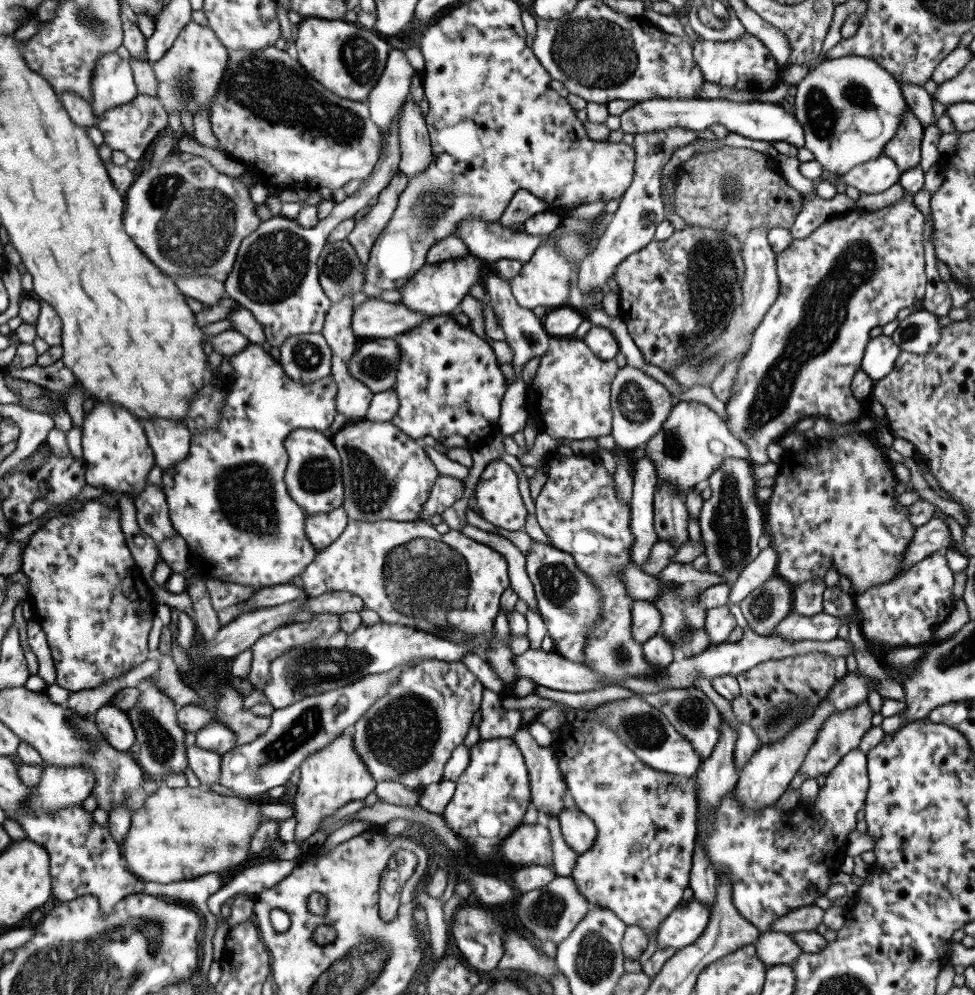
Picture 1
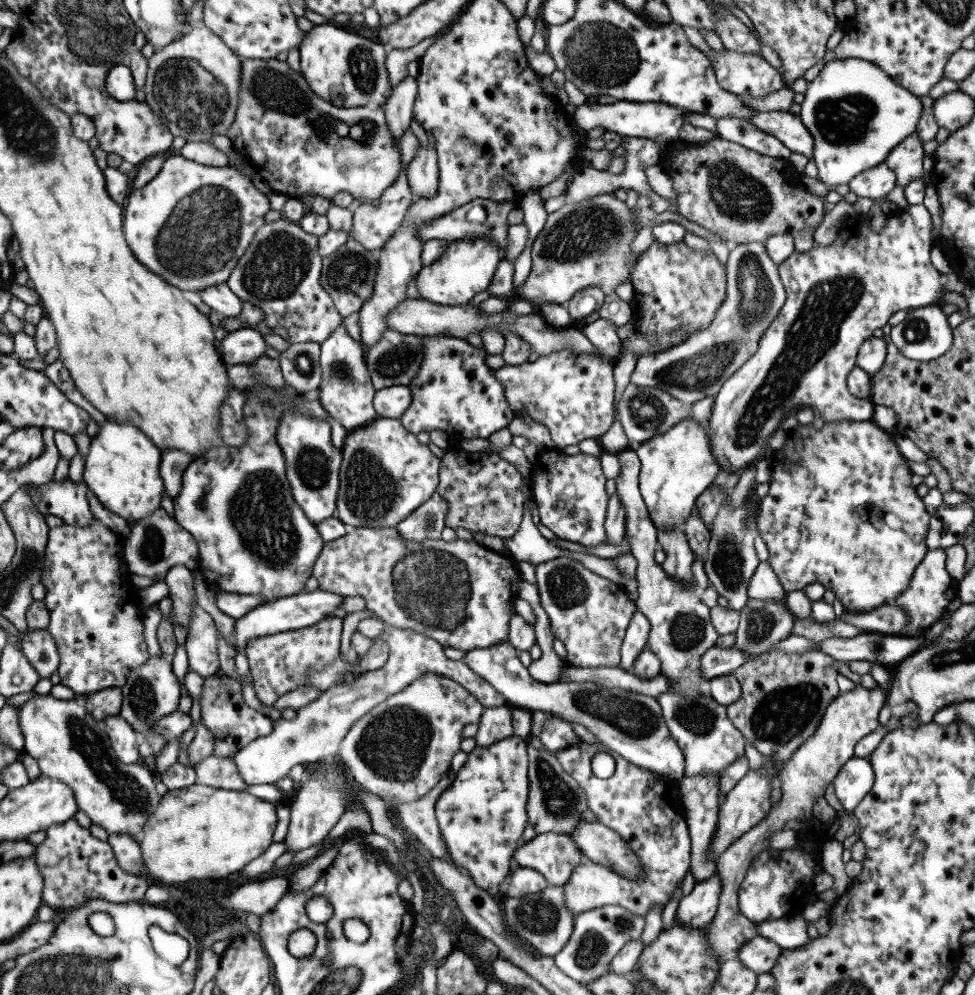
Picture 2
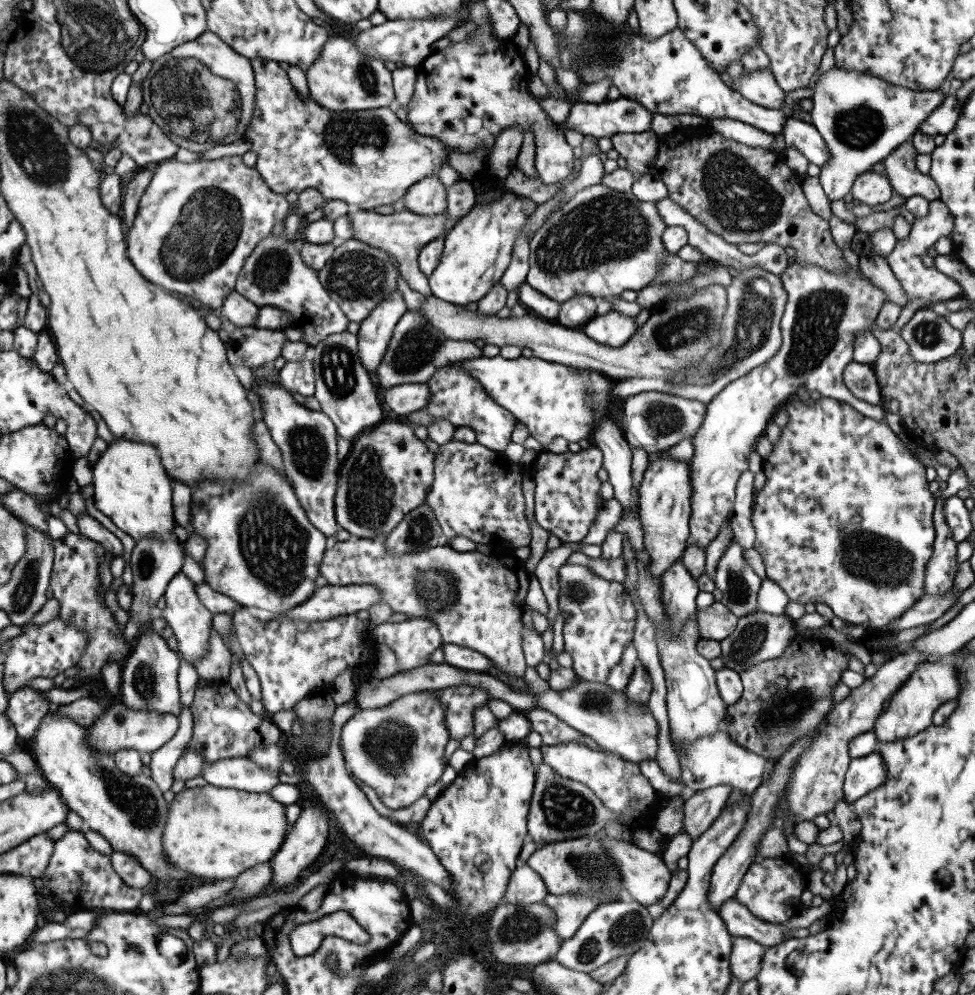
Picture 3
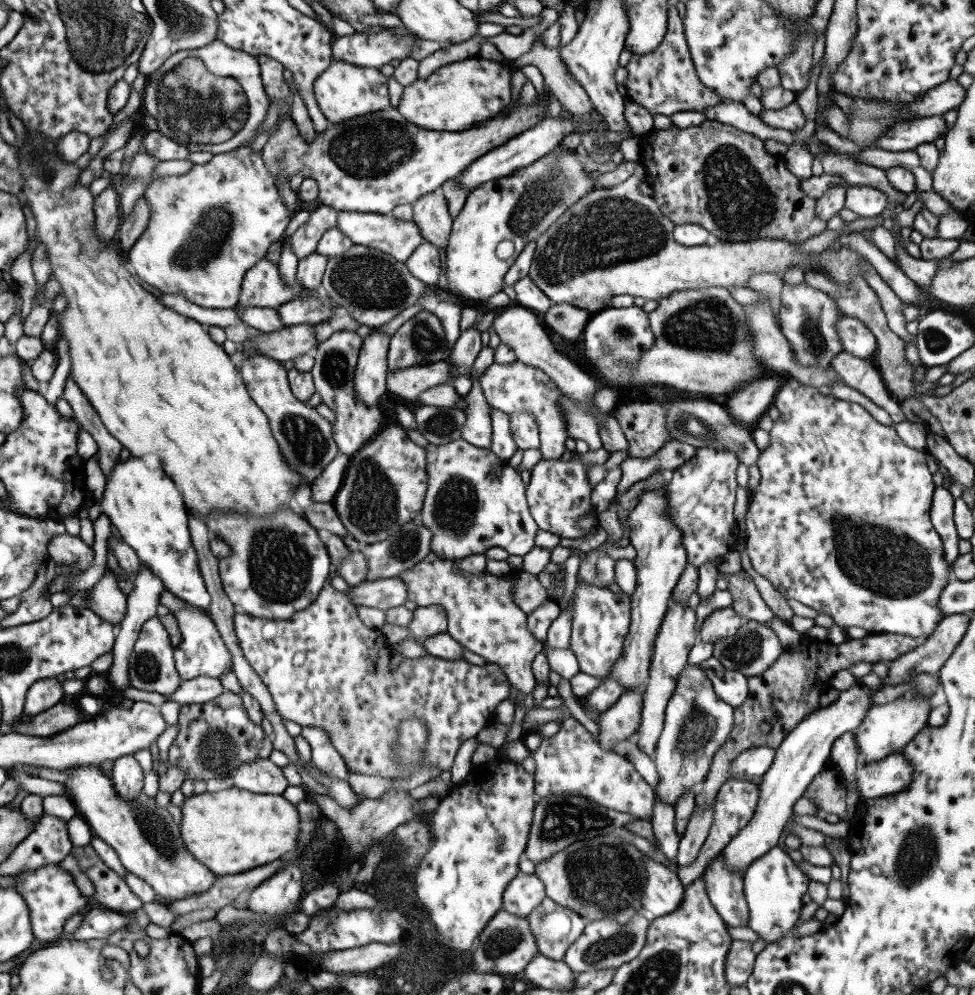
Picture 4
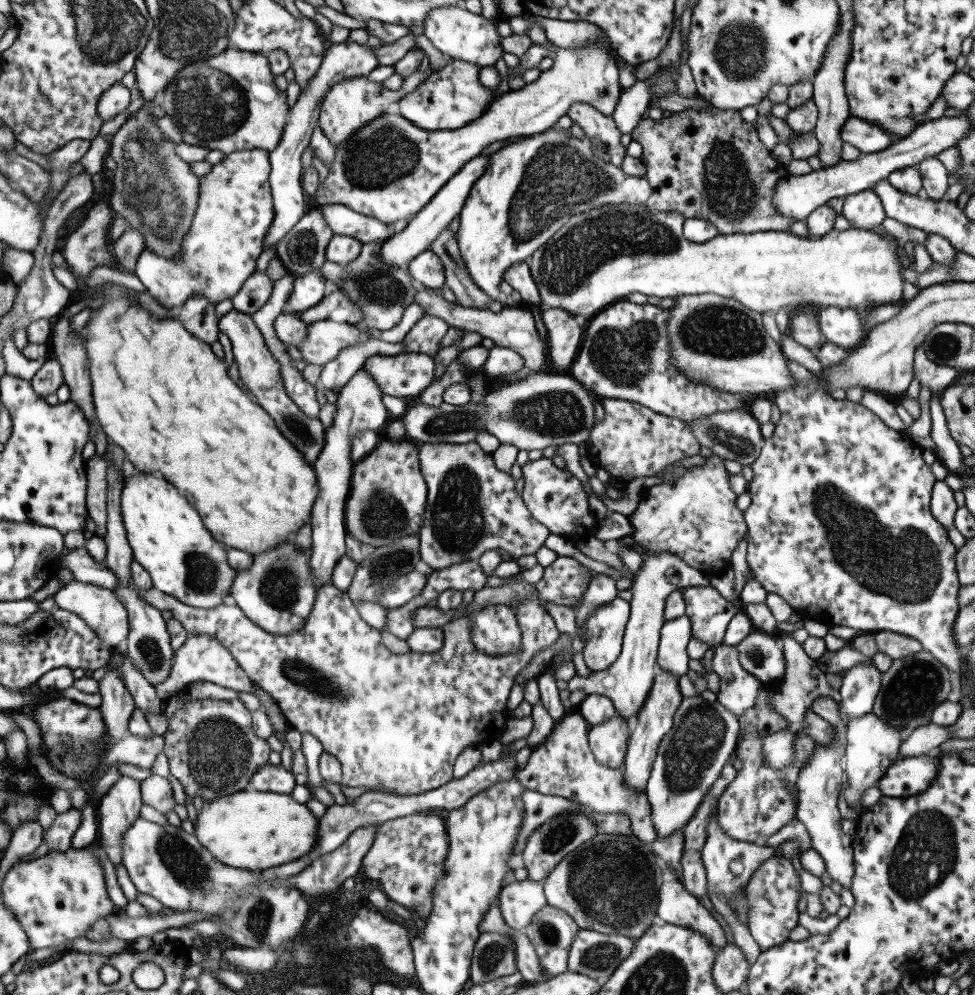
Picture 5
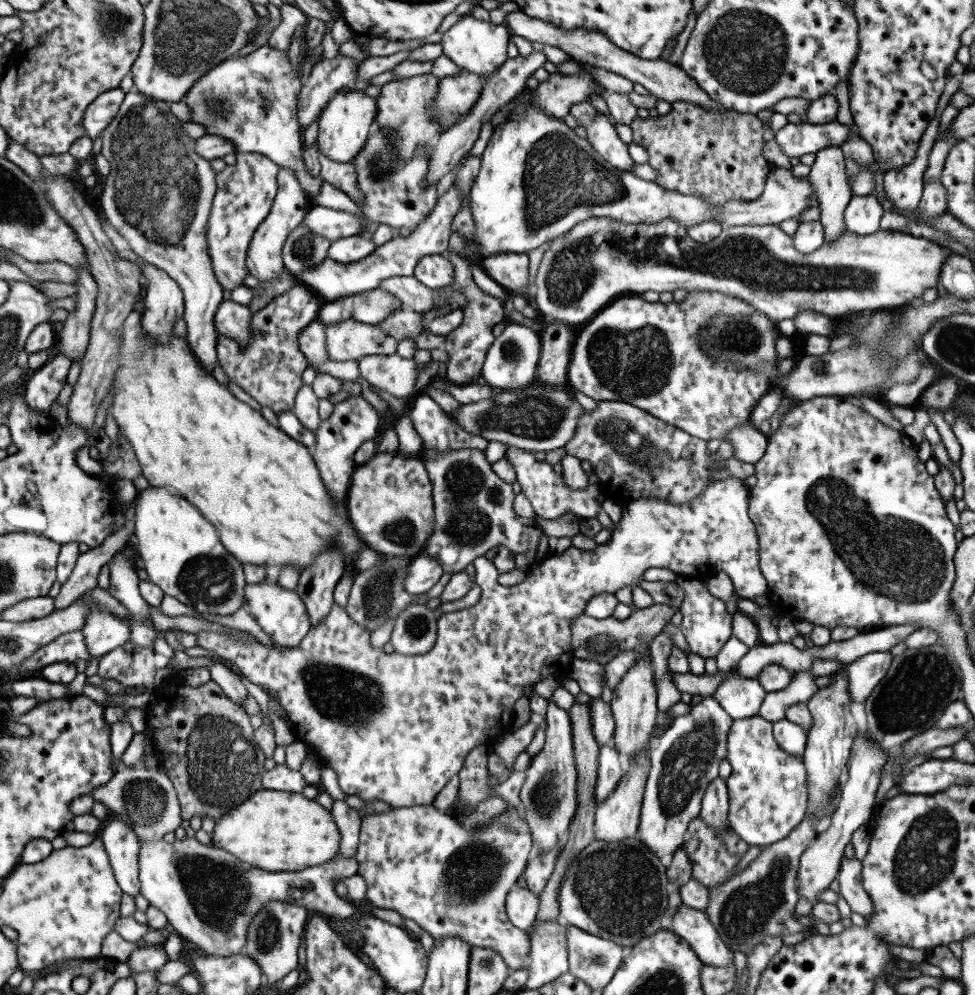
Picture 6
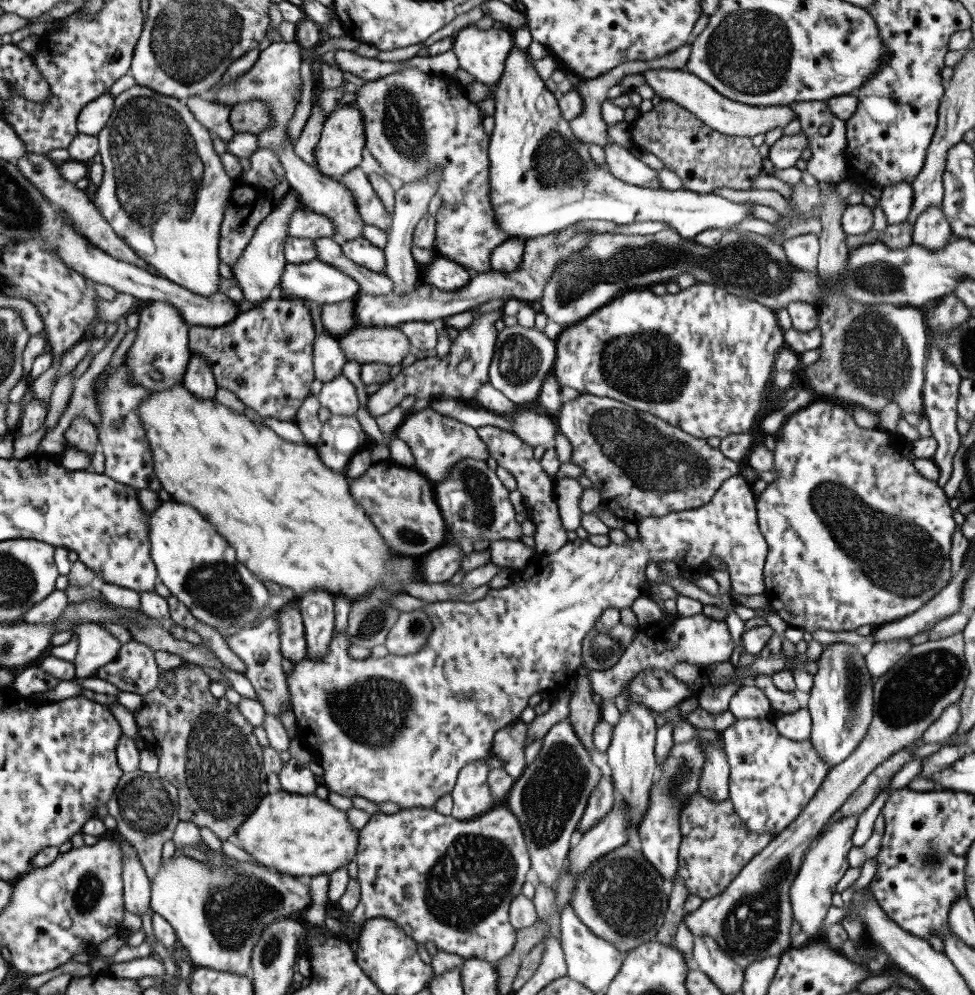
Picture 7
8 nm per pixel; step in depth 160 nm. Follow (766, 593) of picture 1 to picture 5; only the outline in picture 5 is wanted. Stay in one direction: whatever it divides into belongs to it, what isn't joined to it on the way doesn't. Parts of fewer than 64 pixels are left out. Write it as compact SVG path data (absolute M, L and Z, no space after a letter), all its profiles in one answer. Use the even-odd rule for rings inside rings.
M752 629L734 646L739 664L763 683L777 685L784 675L784 656L777 636Z

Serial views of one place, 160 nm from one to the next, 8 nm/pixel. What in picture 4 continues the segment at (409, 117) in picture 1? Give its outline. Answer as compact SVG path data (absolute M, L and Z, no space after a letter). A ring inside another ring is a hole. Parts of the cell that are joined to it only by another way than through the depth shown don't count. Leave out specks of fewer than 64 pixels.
M441 190L420 196L411 204L411 221L425 241L436 246L439 252L446 250L452 219Z

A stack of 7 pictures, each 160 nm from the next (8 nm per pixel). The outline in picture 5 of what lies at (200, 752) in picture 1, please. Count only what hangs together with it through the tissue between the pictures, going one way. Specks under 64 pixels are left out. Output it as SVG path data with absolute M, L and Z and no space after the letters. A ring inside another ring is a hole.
M267 762L254 772L244 790L289 795L295 785L293 774L290 771Z

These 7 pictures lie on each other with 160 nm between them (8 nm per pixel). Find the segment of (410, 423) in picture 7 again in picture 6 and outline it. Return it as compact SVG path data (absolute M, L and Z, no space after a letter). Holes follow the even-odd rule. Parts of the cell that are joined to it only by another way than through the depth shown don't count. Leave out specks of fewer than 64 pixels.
M424 393L416 396L407 415L421 439L419 457L428 450L473 448L483 451L489 442L482 436L466 433Z

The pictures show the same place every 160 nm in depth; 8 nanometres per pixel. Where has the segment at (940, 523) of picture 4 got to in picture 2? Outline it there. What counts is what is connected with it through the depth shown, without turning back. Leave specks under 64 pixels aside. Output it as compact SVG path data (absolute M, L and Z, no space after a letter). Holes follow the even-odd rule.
M942 548L928 550L915 567L907 588L891 603L891 606L903 612L903 616L908 616L908 624L899 636L919 636L919 632L940 620L947 610L947 604L951 603L954 596L958 596L958 581L947 574L944 567L945 557L945 551Z

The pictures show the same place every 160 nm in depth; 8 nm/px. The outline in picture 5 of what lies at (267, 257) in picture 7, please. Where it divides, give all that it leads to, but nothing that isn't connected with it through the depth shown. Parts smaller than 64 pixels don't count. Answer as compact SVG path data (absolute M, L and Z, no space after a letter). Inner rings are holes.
M351 40L343 43L328 43L320 65L315 74L309 79L306 87L300 90L296 102L288 108L283 133L277 146L268 153L270 171L268 174L268 185L272 198L273 218L264 236L262 250L276 246L279 239L285 236L289 229L306 213L304 190L301 184L302 166L300 156L309 145L311 133L318 126L318 116L321 102L325 93L332 84L337 84L340 80L351 78L352 76L366 76L375 66L379 65L375 55L370 52L365 45L359 45Z

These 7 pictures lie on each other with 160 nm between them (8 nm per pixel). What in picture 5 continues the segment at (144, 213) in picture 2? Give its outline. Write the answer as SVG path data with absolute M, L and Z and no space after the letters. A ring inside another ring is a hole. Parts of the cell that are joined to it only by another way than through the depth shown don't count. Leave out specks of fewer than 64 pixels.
M252 148L226 154L222 161L212 164L207 174L199 177L198 204L190 228L181 241L180 252L174 258L166 258L159 256L153 249L144 248L135 261L133 274L137 276L151 298L174 312L192 296L203 295L212 305L235 296L245 279L255 271L255 260L262 251L264 236L274 215L268 185L269 171L268 152Z

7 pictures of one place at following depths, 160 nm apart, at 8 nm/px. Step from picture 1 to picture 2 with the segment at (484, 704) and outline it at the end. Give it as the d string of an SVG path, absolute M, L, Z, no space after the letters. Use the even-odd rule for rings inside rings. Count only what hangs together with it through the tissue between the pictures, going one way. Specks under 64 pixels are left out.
M508 705L483 709L474 735L476 746L489 746L512 735L510 708Z

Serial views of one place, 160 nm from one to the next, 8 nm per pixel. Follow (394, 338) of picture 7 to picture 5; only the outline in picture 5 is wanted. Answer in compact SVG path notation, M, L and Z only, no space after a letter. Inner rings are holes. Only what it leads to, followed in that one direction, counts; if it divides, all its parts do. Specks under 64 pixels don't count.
M319 320L307 326L305 339L297 345L306 364L323 367L335 359L341 348L365 343L371 336L353 324Z

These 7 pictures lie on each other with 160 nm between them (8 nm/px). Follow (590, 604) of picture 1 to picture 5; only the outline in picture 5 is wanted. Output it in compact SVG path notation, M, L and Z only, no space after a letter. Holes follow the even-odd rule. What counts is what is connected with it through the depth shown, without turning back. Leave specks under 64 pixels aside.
M616 596L611 603L593 611L584 622L586 636L581 639L584 647L580 653L591 672L605 670L617 660L629 614L628 602Z

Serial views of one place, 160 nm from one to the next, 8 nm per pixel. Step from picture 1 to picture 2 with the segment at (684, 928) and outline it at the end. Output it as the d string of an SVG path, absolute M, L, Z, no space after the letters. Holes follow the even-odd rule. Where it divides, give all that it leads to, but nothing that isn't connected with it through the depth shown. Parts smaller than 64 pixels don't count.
M715 871L713 876L694 885L689 894L680 898L675 919L690 929L702 929L713 920L719 895L719 876Z

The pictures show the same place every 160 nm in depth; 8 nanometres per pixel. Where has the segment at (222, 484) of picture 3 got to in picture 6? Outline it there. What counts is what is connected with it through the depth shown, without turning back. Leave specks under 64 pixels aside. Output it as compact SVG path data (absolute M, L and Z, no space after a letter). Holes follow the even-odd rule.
M261 580L257 584L246 584L243 596L246 600L244 603L249 606L251 618L277 647L293 648L309 632L307 609L295 590L281 589L276 582L267 583Z

